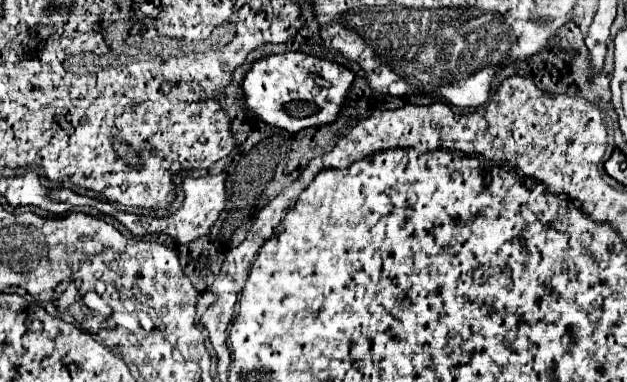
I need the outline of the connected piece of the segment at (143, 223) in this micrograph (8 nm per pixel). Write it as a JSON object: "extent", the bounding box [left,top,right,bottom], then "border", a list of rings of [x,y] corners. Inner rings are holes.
{"extent":[116,173,228,245],"border":[[[220,173],[220,175],[206,175],[206,177],[198,177],[198,179],[196,177],[186,177],[184,183],[182,183],[184,193],[186,193],[184,205],[182,205],[182,209],[178,209],[174,215],[170,215],[166,219],[158,221],[158,219],[148,217],[148,215],[134,215],[132,213],[118,213],[116,219],[121,221],[132,234],[166,233],[166,235],[174,237],[178,243],[188,245],[188,243],[192,243],[192,241],[208,235],[210,229],[212,229],[212,225],[216,223],[216,219],[224,211],[226,201],[228,201],[224,181],[226,181],[224,173]]]}

